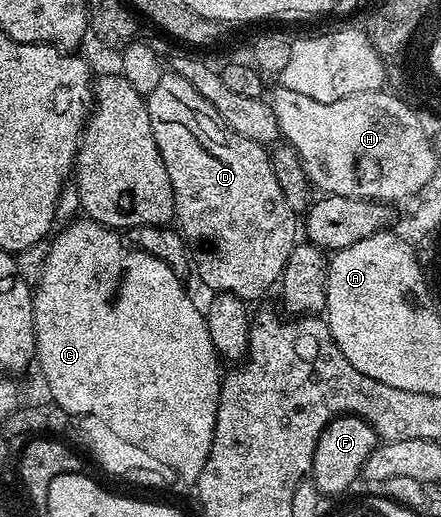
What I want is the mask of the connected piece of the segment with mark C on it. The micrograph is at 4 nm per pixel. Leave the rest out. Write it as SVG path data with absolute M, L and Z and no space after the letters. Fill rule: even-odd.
M82 217L80 221L71 223L57 239L54 237L48 243L49 255L41 269L41 278L35 283L33 290L33 327L37 341L35 362L38 367L41 365L41 374L45 377L46 388L49 389L48 397L68 414L72 410L93 410L93 414L101 414L101 418L105 418L105 422L109 422L113 430L125 434L125 438L133 438L133 442L145 446L149 454L157 454L161 462L169 462L173 470L181 470L185 478L198 478L211 452L223 377L223 370L217 367L219 355L215 344L211 344L211 332L207 332L202 307L197 307L192 296L185 291L185 286L181 283L184 282L182 275L176 274L163 260L137 249L118 231L94 222L91 218Z

